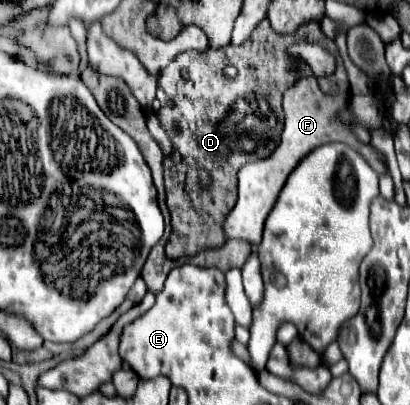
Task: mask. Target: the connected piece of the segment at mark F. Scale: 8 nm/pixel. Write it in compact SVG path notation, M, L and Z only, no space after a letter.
M300 77L284 93L286 119L284 119L284 131L282 131L280 145L276 147L276 151L270 157L254 161L254 163L246 163L240 169L240 173L238 173L238 183L240 183L238 185L238 203L224 223L224 233L228 235L228 239L244 239L248 243L260 243L264 221L266 221L268 213L272 211L272 207L278 199L278 193L284 187L288 175L294 171L294 167L300 163L300 159L304 155L308 155L312 149L320 147L322 143L342 141L342 143L350 145L354 151L358 151L378 175L388 173L386 157L376 147L360 143L354 137L354 133L350 135L350 129L340 121L340 113L344 111L348 97L350 97L350 91L338 93L338 95L322 93L314 77Z

